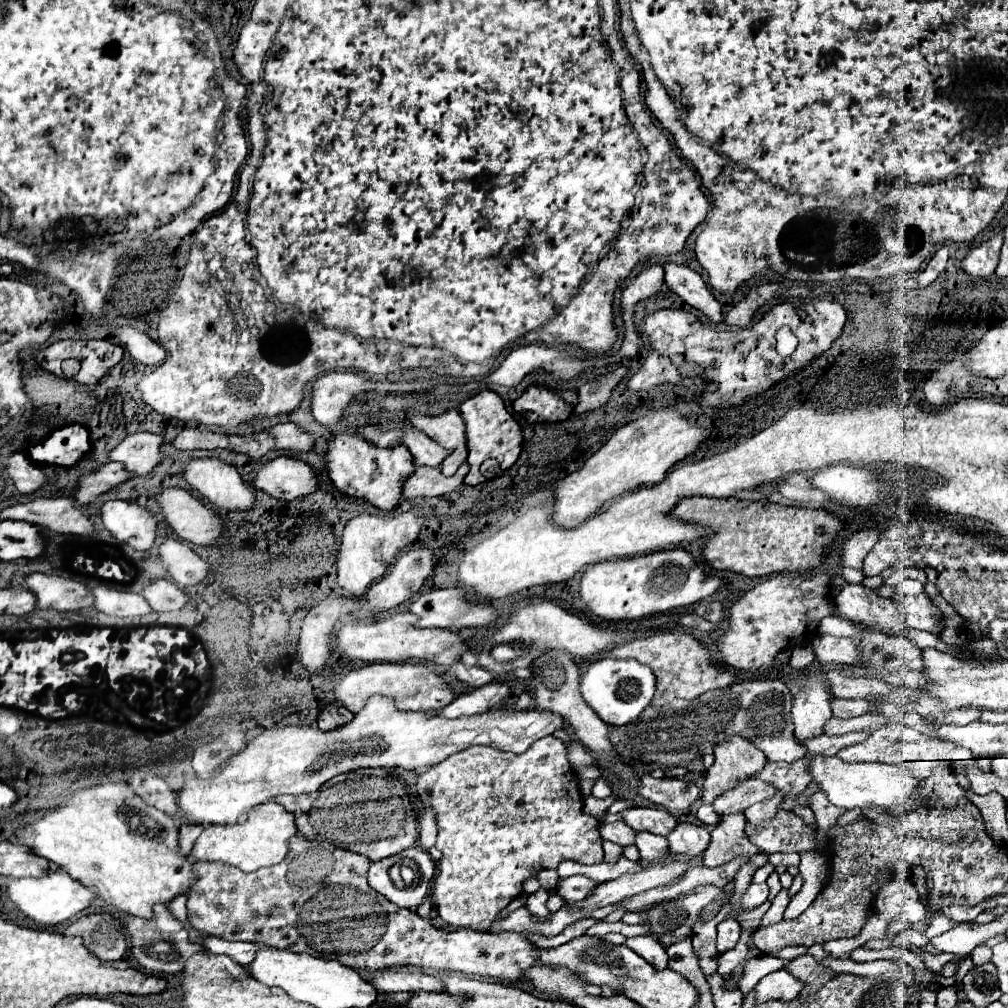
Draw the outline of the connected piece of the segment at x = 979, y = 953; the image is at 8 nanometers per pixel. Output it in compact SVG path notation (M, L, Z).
M980 943L980 945L970 953L970 957L972 957L974 965L982 965L982 963L990 961L990 955L992 955L992 951L990 951L984 943Z

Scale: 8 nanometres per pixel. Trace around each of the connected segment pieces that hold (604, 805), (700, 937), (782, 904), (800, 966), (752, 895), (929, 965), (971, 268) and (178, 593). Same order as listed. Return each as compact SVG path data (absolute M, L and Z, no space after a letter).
M590 795L590 797L584 799L584 813L594 815L594 817L600 817L600 815L606 813L606 809L608 809L608 805L610 805L612 801L614 801L614 797L608 797L608 799L596 799L596 797Z
M731 904L723 905L719 913L706 921L706 923L696 923L696 927L692 929L692 945L694 945L694 953L700 961L700 967L706 975L716 973L716 961L718 961L718 949L716 949L717 925L730 915Z
M782 889L782 891L774 897L770 911L762 917L762 925L766 927L766 925L774 925L774 923L778 923L778 921L782 919L784 911L786 911L788 901L790 901L790 895L788 895L788 891L784 891L784 889Z
M808 953L788 961L784 969L804 985L802 991L798 993L798 999L808 999L808 995L814 995L816 991L820 991L820 987L824 987L832 977L838 975L836 971L832 971L830 967L824 967L822 961L814 959Z
M768 885L748 887L746 893L742 895L740 903L738 903L738 909L740 909L740 911L750 911L750 909L762 905L766 899L768 899Z
M923 952L920 955L922 961L924 962L927 969L940 973L942 968L957 959L954 954L951 953L941 953L939 955L932 955L929 952Z
M996 233L992 239L980 243L970 249L962 261L962 269L974 277L990 277L996 271L996 263L1000 259L1000 247L1004 243L1004 235Z
M166 579L150 581L142 589L142 595L150 603L152 611L176 611L188 601L186 593L178 585L174 585L172 581L166 581Z

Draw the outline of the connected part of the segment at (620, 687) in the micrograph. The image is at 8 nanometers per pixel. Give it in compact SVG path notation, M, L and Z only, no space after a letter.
M602 657L594 661L588 671L580 679L580 693L588 707L604 719L604 723L612 727L622 727L640 717L640 713L650 705L652 695L656 689L656 679L654 673L642 665L636 663L634 659L612 659L612 657Z

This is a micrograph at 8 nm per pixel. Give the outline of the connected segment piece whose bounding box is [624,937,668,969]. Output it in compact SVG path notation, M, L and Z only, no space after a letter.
M628 937L624 941L624 945L630 947L634 953L638 953L640 957L644 957L656 969L664 969L666 963L668 963L666 949L654 937Z

